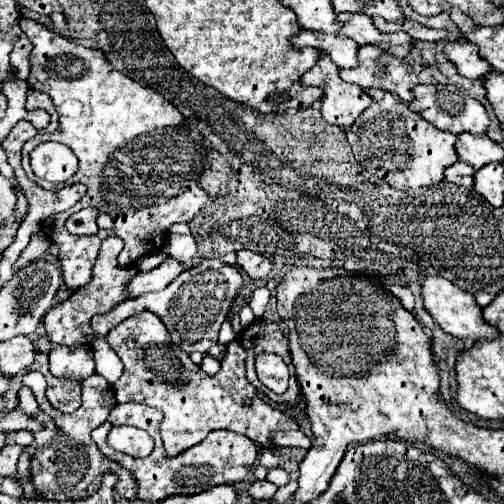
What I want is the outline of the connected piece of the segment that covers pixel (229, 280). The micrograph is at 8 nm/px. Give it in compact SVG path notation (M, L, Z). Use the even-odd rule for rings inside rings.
M210 258L210 260L202 260L198 266L184 270L162 292L150 292L150 294L142 294L132 300L124 300L120 304L116 304L108 314L94 316L92 328L96 330L96 336L98 336L98 340L92 342L96 372L100 376L104 376L110 384L114 384L122 376L122 360L104 342L104 338L112 328L116 328L120 322L124 322L124 318L140 314L142 310L154 312L166 324L166 328L172 336L172 342L178 344L182 350L186 350L188 354L194 350L206 354L210 350L210 346L218 342L218 330L220 330L222 322L226 320L230 304L236 298L240 286L242 286L242 276L236 270L236 266L224 264L218 258Z

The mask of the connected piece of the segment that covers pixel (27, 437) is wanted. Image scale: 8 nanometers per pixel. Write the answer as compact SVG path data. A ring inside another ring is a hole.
M28 430L14 432L14 434L12 434L12 438L10 438L10 434L6 436L6 444L14 442L14 444L18 444L18 446L30 446L30 444L32 444L32 440L34 440L34 436L32 436Z

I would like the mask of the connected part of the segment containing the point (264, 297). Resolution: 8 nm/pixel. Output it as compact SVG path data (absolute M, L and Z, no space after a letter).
M262 286L262 288L256 288L256 290L252 292L248 306L252 308L252 312L254 312L256 318L262 318L262 316L264 316L264 310L266 310L266 306L268 306L268 300L270 300L268 288Z

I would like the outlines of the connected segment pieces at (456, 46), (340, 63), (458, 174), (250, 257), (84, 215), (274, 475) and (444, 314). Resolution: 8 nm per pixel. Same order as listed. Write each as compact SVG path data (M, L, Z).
M456 40L448 42L444 48L444 56L458 68L458 72L466 78L478 80L488 74L490 66L486 60L482 60L476 52L476 46L468 40Z
M302 30L290 40L294 46L312 46L328 54L338 68L354 68L358 64L358 44L346 36Z
M458 160L458 164L452 164L446 168L444 178L448 182L454 182L458 186L464 188L472 188L472 180L474 180L474 168L470 164L464 164L462 160Z
M240 250L240 252L236 252L236 264L238 264L252 280L264 278L264 276L268 276L268 272L272 270L270 260L266 260L262 254L256 254L256 252L250 252L250 250Z
M86 208L76 212L72 218L68 218L66 228L74 236L92 236L98 232L96 218L98 218L98 212L94 208Z
M272 468L272 470L268 472L268 480L270 480L274 486L282 488L282 486L286 486L286 484L290 482L290 474L288 474L284 468Z
M442 276L424 278L424 282L422 282L422 298L424 298L426 312L436 320L436 324L444 332L448 332L448 334L452 334L452 336L456 336L460 340L474 340L474 342L484 340L484 338L486 340L496 338L498 330L482 320L482 308L474 302L472 294L456 288L452 282L444 280Z

